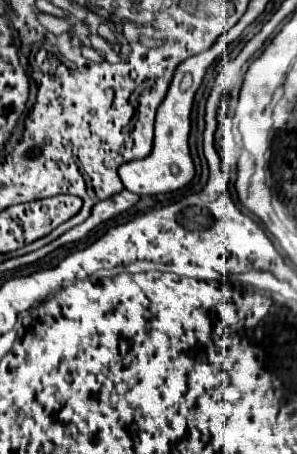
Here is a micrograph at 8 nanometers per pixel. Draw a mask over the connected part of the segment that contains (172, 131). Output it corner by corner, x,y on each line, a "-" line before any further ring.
217,40
209,50
195,54
193,58
187,58
175,72
173,82
169,86
169,92
165,100
161,102
157,110
157,120
155,120
155,144
153,150
147,158
141,160
131,160
123,166
119,166
119,178
123,186
129,192
135,192
139,196
143,194
161,194
161,192
173,192
183,186
187,186
193,176
195,176
195,164
189,154
189,130
191,130
191,108
193,108
193,98
195,92
199,90
207,68
223,54
225,42

